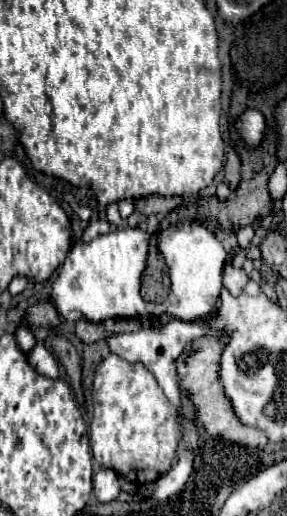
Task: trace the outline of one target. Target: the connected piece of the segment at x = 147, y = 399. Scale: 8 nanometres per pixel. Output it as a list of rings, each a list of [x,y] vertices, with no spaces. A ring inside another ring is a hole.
[[[110,354],[104,358],[96,372],[94,372],[94,386],[92,386],[92,404],[94,404],[94,418],[90,424],[90,448],[94,460],[102,468],[110,468],[122,474],[128,482],[136,486],[150,484],[164,476],[178,460],[178,452],[182,450],[182,436],[184,424],[180,422],[180,408],[174,406],[158,386],[154,374],[142,362],[128,362],[120,360],[118,354]]]

